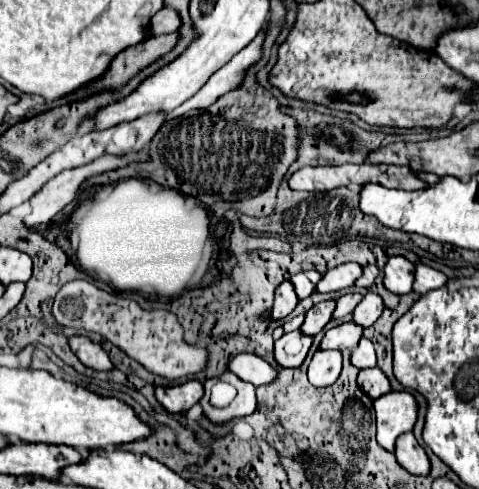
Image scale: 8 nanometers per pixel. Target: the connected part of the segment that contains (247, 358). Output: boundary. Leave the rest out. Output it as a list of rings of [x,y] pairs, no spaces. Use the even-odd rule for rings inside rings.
[[[240,353],[234,359],[230,359],[228,371],[232,371],[242,381],[252,383],[254,387],[264,385],[264,383],[272,381],[272,377],[276,377],[276,371],[264,359],[260,359],[258,355],[252,355],[252,353]]]

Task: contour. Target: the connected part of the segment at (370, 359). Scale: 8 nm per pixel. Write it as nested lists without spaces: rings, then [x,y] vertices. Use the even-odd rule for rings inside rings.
[[[362,337],[358,347],[352,351],[352,357],[350,357],[350,363],[358,369],[366,369],[366,367],[374,367],[376,365],[376,351],[374,351],[374,345],[370,339]]]

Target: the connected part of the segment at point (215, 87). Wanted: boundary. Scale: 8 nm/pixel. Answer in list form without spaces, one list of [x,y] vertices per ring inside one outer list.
[[[264,27],[262,33],[260,33],[250,45],[246,45],[238,55],[234,55],[228,65],[224,65],[222,69],[218,69],[218,71],[208,79],[208,83],[206,83],[194,97],[190,97],[190,99],[184,101],[180,107],[176,107],[174,111],[170,111],[170,113],[168,113],[168,121],[182,117],[182,115],[188,113],[190,109],[206,111],[206,109],[208,109],[210,105],[214,105],[222,95],[226,95],[226,93],[230,93],[230,91],[242,87],[244,77],[246,77],[246,71],[262,59],[262,43],[264,43],[264,39],[266,39],[266,33],[268,33],[268,27]]]

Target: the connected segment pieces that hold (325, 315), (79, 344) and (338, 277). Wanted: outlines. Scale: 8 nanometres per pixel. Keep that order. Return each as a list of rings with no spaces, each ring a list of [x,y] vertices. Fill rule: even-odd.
[[[332,299],[314,305],[310,311],[306,311],[306,319],[304,319],[300,331],[304,335],[310,335],[310,337],[314,337],[316,333],[320,333],[324,329],[324,325],[332,319],[334,307],[336,307],[336,303]]]
[[[76,335],[70,337],[70,349],[86,367],[92,367],[96,371],[110,371],[112,369],[112,361],[106,355],[106,351],[98,343],[90,341],[88,337],[76,337]]]
[[[358,263],[338,265],[322,275],[322,279],[316,285],[316,293],[334,293],[352,287],[360,275],[362,275],[362,267]]]

